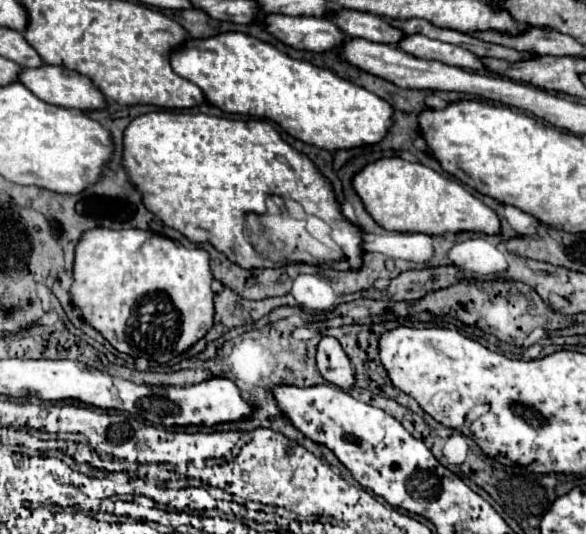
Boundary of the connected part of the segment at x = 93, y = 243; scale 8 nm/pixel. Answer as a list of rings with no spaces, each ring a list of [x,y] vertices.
[[[95,227],[83,233],[75,247],[71,299],[81,309],[83,319],[97,329],[117,351],[131,357],[147,357],[157,363],[181,355],[195,341],[199,341],[213,325],[213,297],[211,291],[209,253],[203,249],[187,249],[177,241],[141,229],[105,229]]]

